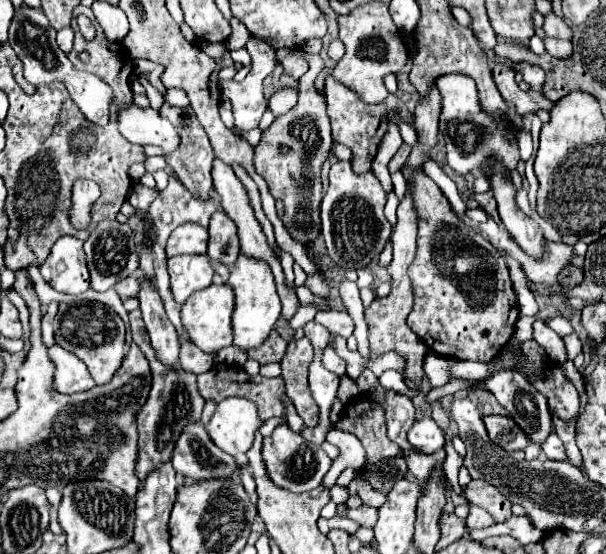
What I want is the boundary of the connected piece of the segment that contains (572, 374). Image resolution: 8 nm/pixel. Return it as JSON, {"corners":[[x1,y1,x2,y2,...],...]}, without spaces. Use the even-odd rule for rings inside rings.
{"corners":[[565,361,565,363,563,363,563,375,577,387,579,397,581,397,581,407,585,407,585,405,587,405,587,395,585,395,585,387,583,387,583,377,581,377,581,373,577,371,577,367,573,365,573,361]]}

